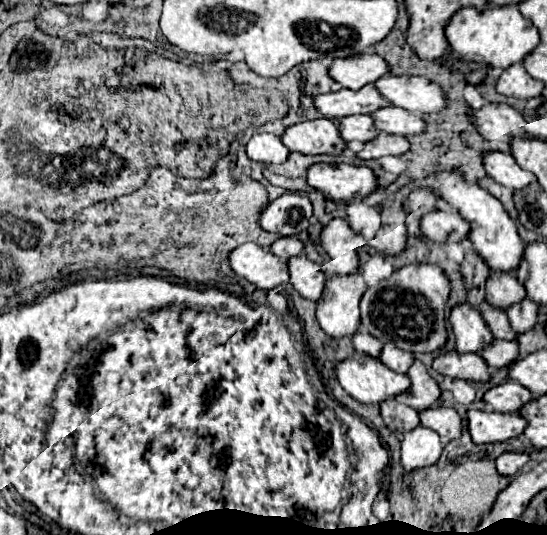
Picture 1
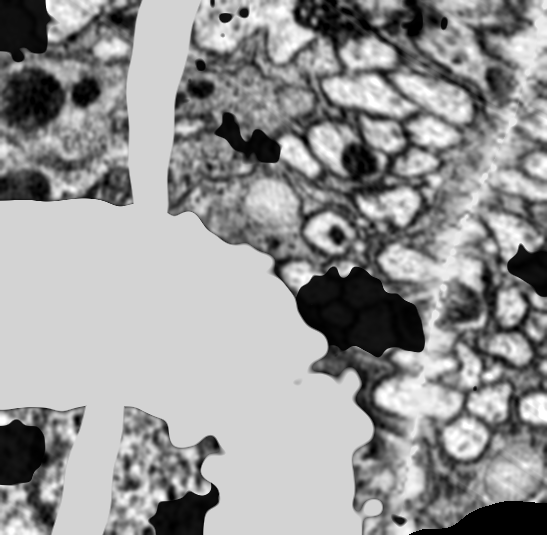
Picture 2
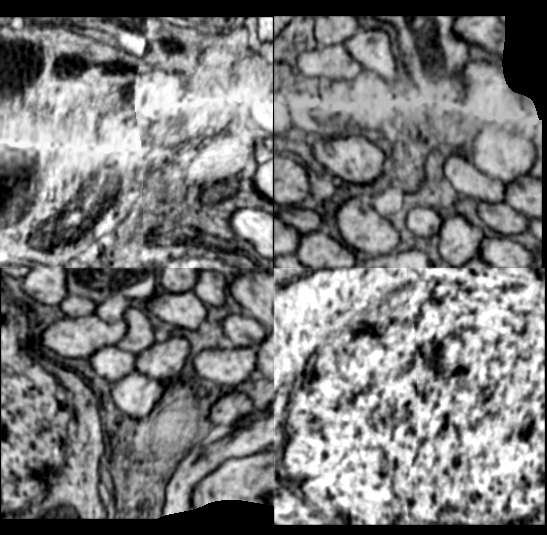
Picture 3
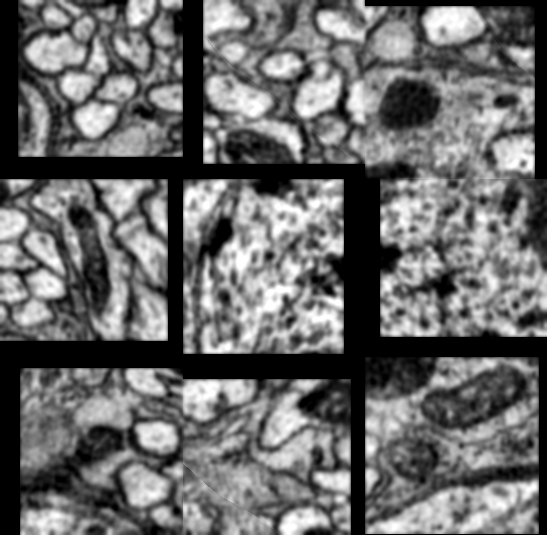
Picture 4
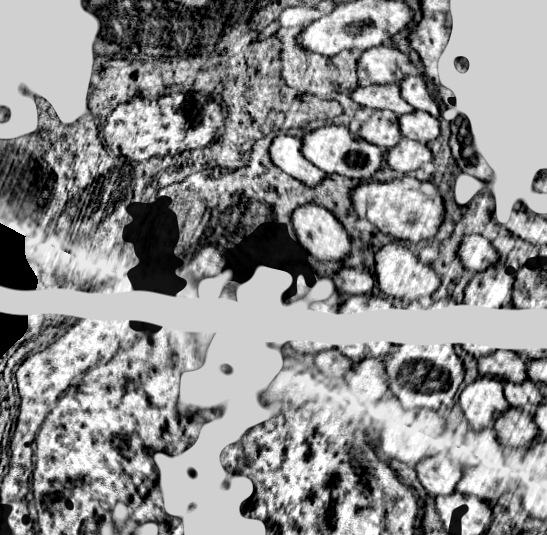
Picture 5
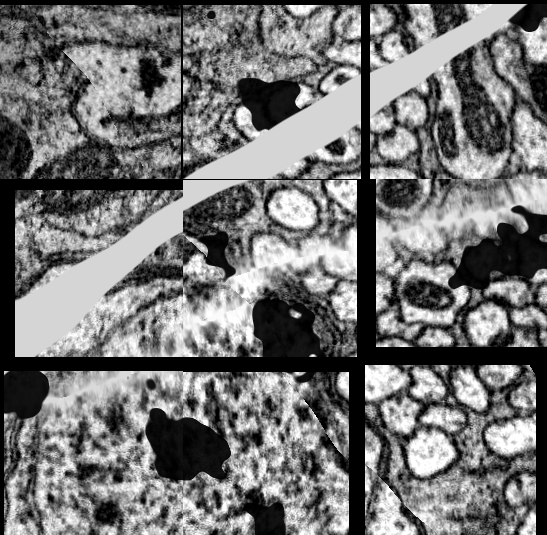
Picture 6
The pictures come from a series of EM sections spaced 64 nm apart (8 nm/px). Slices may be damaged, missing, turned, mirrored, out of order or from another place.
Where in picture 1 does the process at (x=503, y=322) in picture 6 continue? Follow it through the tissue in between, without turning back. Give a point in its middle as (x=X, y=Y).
(x=473, y=333)

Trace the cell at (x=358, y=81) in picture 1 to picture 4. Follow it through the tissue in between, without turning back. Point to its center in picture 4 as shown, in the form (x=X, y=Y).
(x=7, y=224)

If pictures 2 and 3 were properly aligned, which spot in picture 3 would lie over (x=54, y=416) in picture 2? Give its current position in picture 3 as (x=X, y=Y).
(x=311, y=387)

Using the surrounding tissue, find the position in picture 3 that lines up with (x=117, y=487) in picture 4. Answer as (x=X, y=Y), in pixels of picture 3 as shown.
(x=250, y=233)

